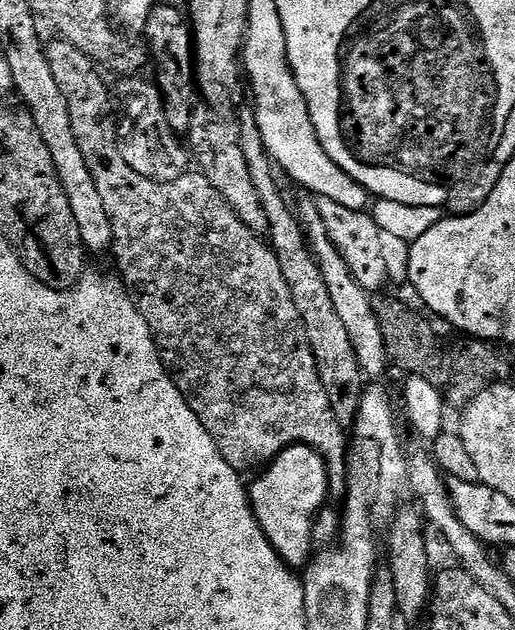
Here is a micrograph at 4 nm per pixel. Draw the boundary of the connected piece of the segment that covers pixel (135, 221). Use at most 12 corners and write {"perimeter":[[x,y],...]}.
{"perimeter":[[45,47],[121,282],[235,471],[349,435],[271,244],[202,173],[133,173]]}

